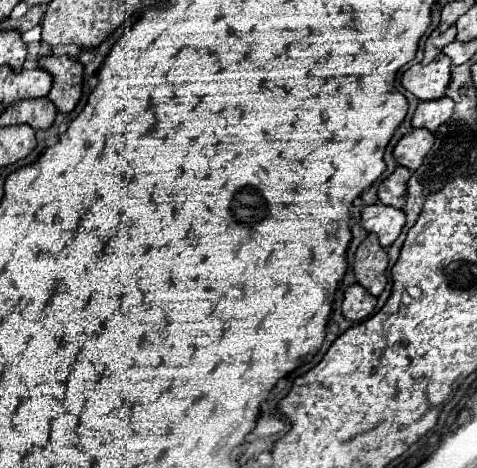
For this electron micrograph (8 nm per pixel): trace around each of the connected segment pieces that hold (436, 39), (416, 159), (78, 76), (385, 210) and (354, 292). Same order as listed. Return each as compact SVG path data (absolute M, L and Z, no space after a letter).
M451 26L447 32L439 32L439 30L433 30L431 36L427 38L427 44L425 44L425 58L421 64L429 64L437 54L441 54L441 50L455 40L455 26Z
M413 128L409 134L405 134L395 150L393 150L393 158L397 164L409 168L409 170L417 170L425 158L425 154L431 150L433 146L433 134L429 130L423 128Z
M43 56L39 58L39 68L49 72L53 78L51 92L47 98L55 104L59 112L71 112L81 98L83 66L69 56Z
M385 204L365 206L361 210L361 226L367 232L375 232L379 236L379 242L387 248L401 234L401 228L405 226L405 214L403 210Z
M353 284L345 290L345 300L343 300L343 316L347 320L353 320L353 322L361 322L365 318L369 318L375 310L375 304L377 304L377 298L367 292L363 286L359 284Z

